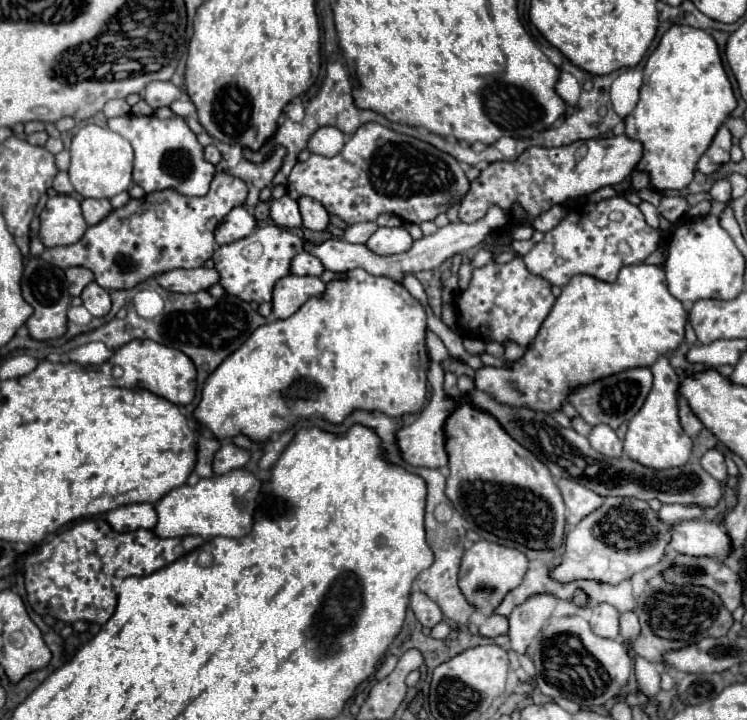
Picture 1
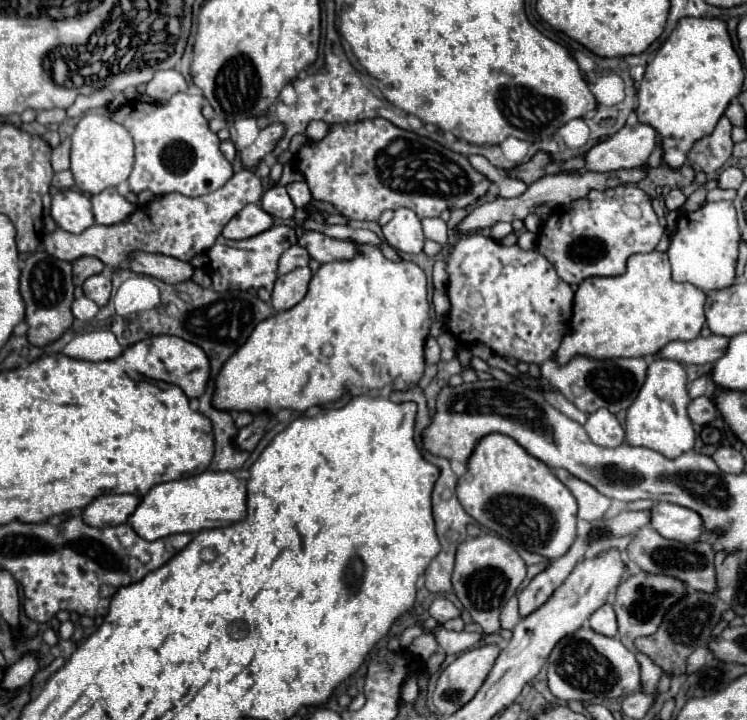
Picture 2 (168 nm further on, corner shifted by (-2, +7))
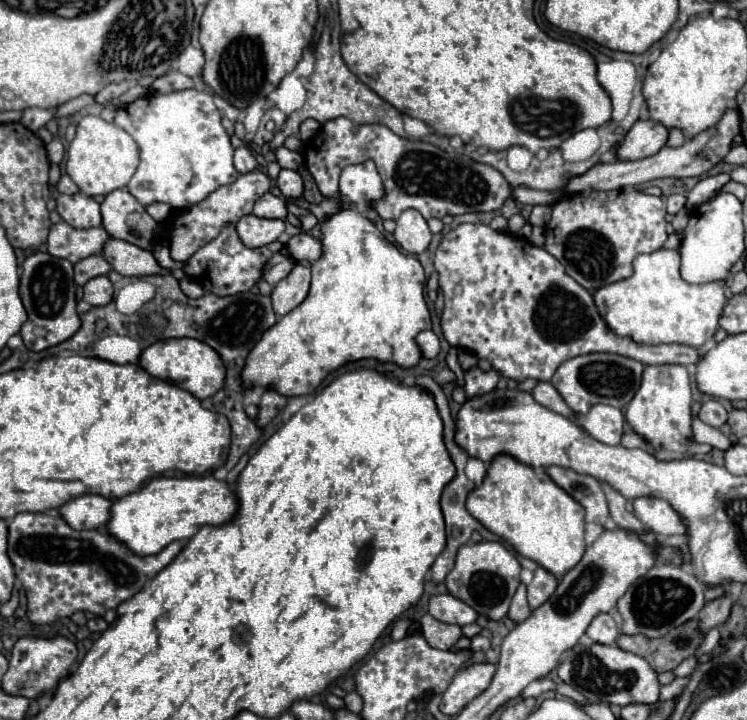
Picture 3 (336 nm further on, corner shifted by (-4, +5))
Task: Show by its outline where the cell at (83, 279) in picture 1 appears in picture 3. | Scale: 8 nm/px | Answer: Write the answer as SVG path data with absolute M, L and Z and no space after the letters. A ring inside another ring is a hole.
M91 255L81 259L79 263L75 263L75 283L77 285L85 285L89 279L99 277L99 275L107 275L109 273L109 263L103 259L103 255Z

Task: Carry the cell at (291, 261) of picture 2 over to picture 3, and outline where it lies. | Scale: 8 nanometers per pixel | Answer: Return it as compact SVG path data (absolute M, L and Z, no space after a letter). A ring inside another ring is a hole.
M275 253L265 265L263 265L263 279L269 285L277 285L277 281L285 279L293 269L293 259L283 257L281 253Z

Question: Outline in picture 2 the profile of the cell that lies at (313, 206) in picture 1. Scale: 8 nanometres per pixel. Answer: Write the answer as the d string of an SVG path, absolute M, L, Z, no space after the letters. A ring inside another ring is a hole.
M289 183L287 193L291 195L291 201L295 203L295 207L299 207L299 209L307 207L311 203L311 199L313 199L307 183Z

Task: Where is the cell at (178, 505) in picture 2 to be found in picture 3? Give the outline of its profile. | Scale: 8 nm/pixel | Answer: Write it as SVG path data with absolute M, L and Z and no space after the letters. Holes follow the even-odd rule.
M155 477L149 481L143 489L129 493L121 499L115 499L111 509L109 509L109 521L107 521L107 533L125 545L129 551L133 551L139 557L145 555L155 555L161 549L165 549L173 541L183 541L191 539L201 525L223 525L237 513L237 497L229 489L225 481L217 481L215 477Z

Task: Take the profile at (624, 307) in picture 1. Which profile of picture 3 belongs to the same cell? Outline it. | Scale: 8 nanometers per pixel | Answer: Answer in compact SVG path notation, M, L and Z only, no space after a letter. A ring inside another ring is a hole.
M657 249L653 253L639 255L635 259L635 271L631 277L605 285L593 295L605 323L617 335L629 335L647 345L681 343L701 347L705 341L709 341L719 329L719 319L727 303L725 281L691 285L681 279L679 261L681 255L677 249Z

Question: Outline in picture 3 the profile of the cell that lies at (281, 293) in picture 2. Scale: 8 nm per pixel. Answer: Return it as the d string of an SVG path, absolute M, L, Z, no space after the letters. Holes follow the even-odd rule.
M295 265L293 271L285 279L281 279L271 293L273 311L281 317L293 311L307 297L309 283L311 283L311 269Z

